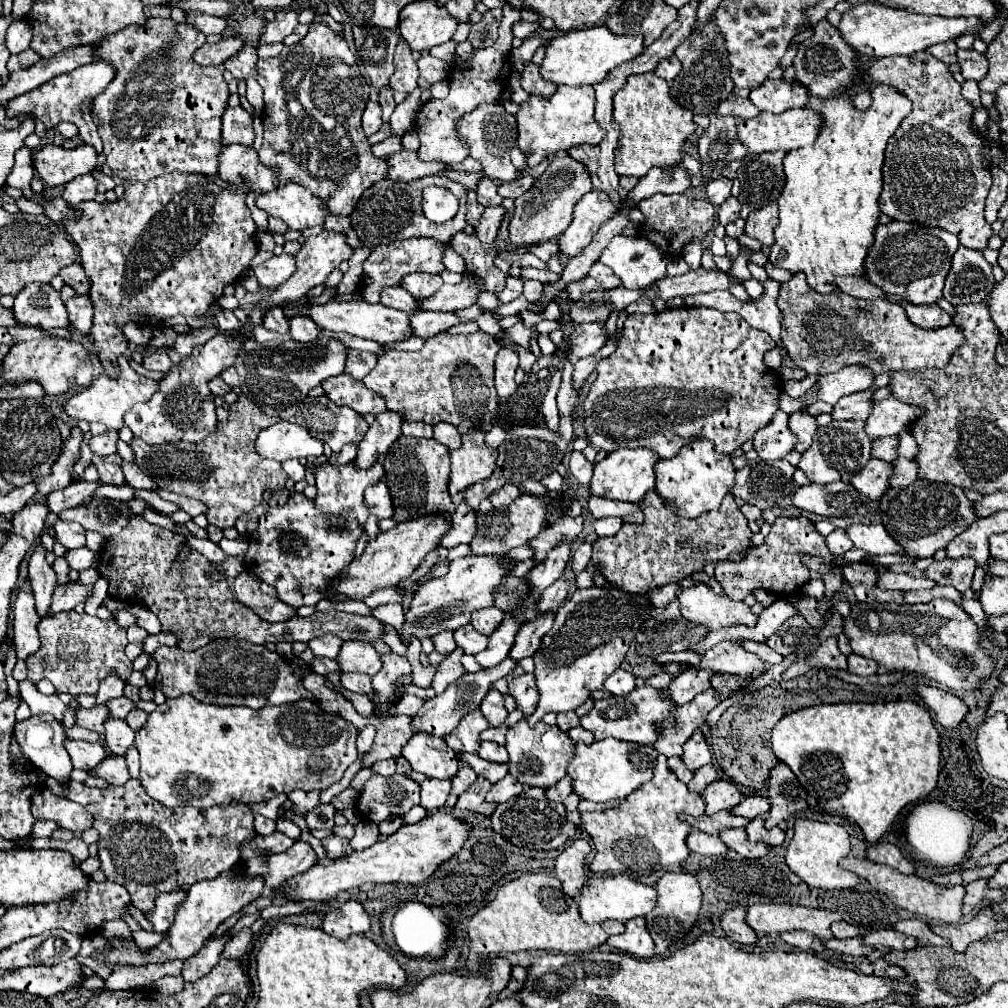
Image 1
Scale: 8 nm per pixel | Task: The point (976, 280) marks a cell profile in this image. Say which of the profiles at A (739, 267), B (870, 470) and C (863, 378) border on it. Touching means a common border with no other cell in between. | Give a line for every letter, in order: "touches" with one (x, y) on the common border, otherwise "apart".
A: apart
B: apart
C: apart

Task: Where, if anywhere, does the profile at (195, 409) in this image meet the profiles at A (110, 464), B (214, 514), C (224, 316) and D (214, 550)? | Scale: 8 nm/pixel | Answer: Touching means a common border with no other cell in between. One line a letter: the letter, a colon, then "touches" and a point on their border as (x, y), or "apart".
A: apart
B: touches (176, 441)
C: touches (232, 329)
D: apart

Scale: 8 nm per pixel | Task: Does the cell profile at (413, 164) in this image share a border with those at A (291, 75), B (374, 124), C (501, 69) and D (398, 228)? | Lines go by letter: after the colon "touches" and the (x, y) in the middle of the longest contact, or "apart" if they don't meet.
A: touches (388, 168)
B: apart
C: touches (431, 160)
D: touches (412, 180)

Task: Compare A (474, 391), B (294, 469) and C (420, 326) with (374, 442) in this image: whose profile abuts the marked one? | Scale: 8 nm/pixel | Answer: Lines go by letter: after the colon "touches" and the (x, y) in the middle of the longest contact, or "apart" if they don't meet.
A: touches (397, 412)
B: apart
C: apart

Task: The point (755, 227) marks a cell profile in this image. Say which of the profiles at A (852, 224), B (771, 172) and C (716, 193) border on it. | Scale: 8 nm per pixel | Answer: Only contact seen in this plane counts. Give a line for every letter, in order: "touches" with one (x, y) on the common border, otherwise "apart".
A: touches (776, 224)
B: touches (760, 207)
C: apart

